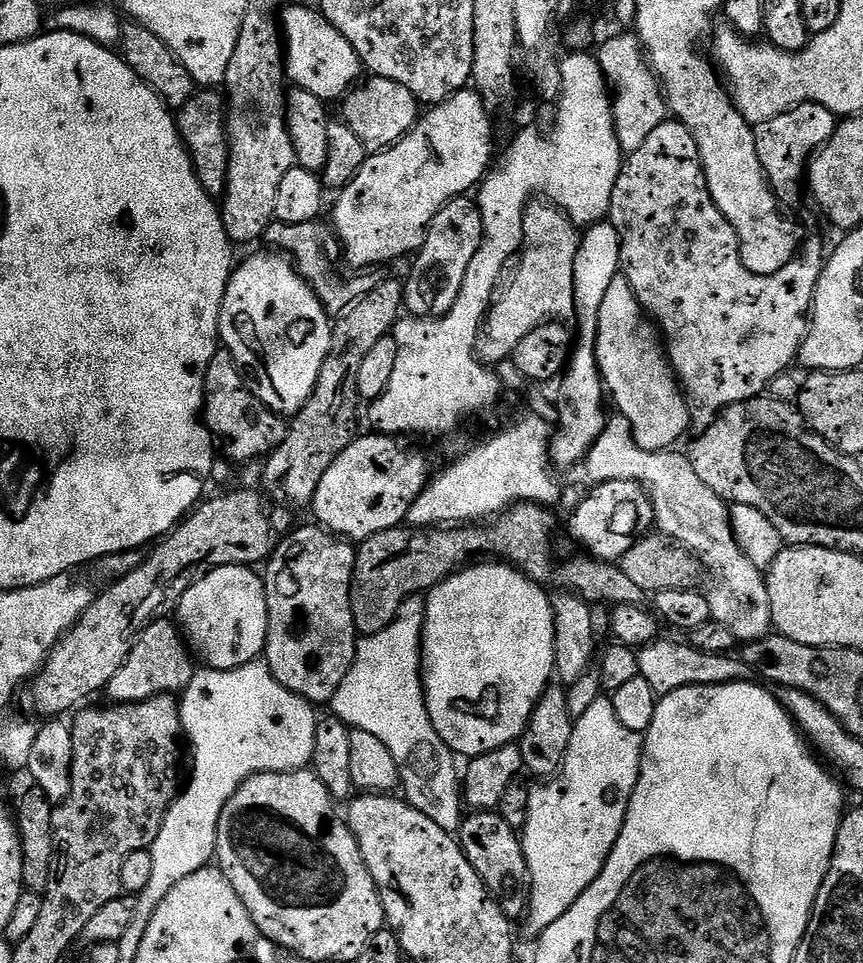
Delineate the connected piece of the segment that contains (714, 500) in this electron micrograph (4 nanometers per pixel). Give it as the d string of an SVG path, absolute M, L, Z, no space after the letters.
M612 414L607 417L602 434L596 439L588 455L582 461L582 468L588 471L593 485L625 480L634 482L648 491L652 500L652 509L656 515L655 527L661 533L669 536L679 547L688 549L697 560L700 561L703 571L712 575L716 588L707 589L706 595L710 602L710 614L712 619L722 622L730 634L738 642L749 640L761 640L763 636L773 631L772 615L770 614L770 598L768 597L768 582L765 573L750 562L750 558L744 556L744 552L738 546L736 536L733 534L731 515L727 503L720 496L714 494L714 490L703 482L702 478L695 473L691 459L680 450L669 450L667 452L651 452L642 450L638 442L634 442L632 431L626 417Z

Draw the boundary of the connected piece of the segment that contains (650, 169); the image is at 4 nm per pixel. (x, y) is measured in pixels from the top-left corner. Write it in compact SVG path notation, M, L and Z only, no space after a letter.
M669 118L662 126L658 126L658 130L654 130L654 134L650 134L650 138L646 138L646 142L642 142L642 146L638 146L638 150L634 150L623 161L620 177L614 186L610 213L610 222L620 231L621 273L626 278L626 282L630 282L630 290L634 290L644 311L648 313L657 329L662 333L668 361L672 363L672 370L676 373L683 391L690 401L692 407L690 424L693 429L696 428L697 433L705 432L716 419L718 413L730 407L731 404L755 400L757 396L767 393L772 380L781 376L783 372L789 371L793 367L792 363L794 365L797 363L800 347L804 345L804 339L808 336L812 299L816 297L816 287L820 281L826 259L826 248L824 252L822 241L805 239L796 259L789 262L785 268L769 276L754 274L750 270L746 270L746 266L742 266L738 234L729 229L728 222L723 216L714 215L712 207L713 202L708 193L708 187L703 182L698 182L698 157L694 138L684 130L684 125L679 120Z

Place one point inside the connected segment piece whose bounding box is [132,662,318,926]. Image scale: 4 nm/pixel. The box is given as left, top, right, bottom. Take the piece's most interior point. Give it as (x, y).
(242, 722)

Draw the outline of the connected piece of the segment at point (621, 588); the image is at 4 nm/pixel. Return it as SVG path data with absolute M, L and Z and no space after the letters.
M525 502L513 504L508 511L501 512L483 526L401 526L382 530L359 541L350 590L350 606L357 633L373 636L378 634L378 630L386 630L411 596L431 592L441 580L465 567L476 558L471 556L479 552L484 555L481 557L495 558L512 565L538 585L556 583L560 587L557 589L567 590L593 606L641 606L645 603L646 593L638 590L638 586L634 586L631 578L626 578L624 571L615 563L580 554L565 568L556 568L552 572L552 535L556 532L556 520L548 512L551 511L545 505Z

